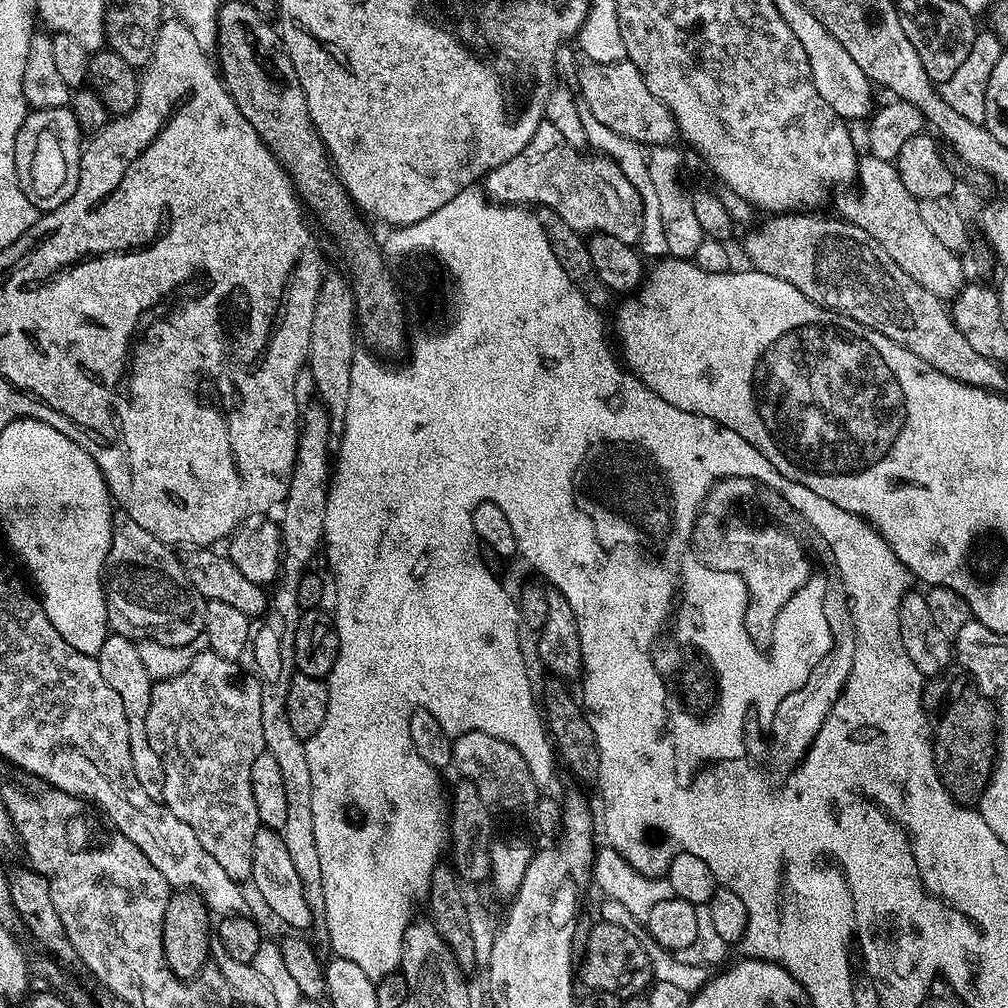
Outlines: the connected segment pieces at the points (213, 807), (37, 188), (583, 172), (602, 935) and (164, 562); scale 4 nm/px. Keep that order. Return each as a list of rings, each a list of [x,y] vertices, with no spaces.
[[[205,650],[196,655],[194,662],[190,662],[190,666],[186,666],[186,670],[182,670],[182,674],[178,674],[174,678],[155,681],[150,694],[150,710],[146,714],[146,738],[150,742],[154,754],[158,754],[158,758],[162,762],[162,770],[164,771],[162,800],[165,807],[194,830],[199,845],[205,847],[206,852],[216,859],[218,866],[222,866],[222,870],[226,870],[226,874],[230,874],[232,880],[244,882],[252,874],[251,855],[254,851],[254,836],[255,832],[262,826],[258,818],[258,806],[254,806],[254,790],[250,790],[250,770],[254,767],[254,758],[258,758],[258,754],[265,751],[265,747],[262,738],[262,690],[260,682],[251,671],[243,672],[239,668],[240,666],[237,661],[227,660],[214,654],[211,650]]]
[[[71,107],[29,111],[14,142],[14,166],[26,198],[41,212],[62,206],[78,186],[82,133]]]
[[[541,122],[538,130],[534,130],[534,138],[514,158],[502,162],[502,166],[493,168],[486,177],[486,192],[495,203],[501,206],[512,206],[517,202],[525,205],[536,204],[540,208],[552,208],[566,226],[570,226],[575,232],[591,234],[614,234],[614,238],[622,238],[622,242],[635,245],[640,238],[643,228],[643,199],[638,190],[622,174],[622,170],[616,165],[616,161],[609,156],[599,154],[586,155],[583,151],[576,151],[564,140],[557,127],[547,122]]]
[[[596,922],[590,931],[590,938],[586,942],[586,954],[578,964],[578,976],[584,979],[585,989],[598,992],[609,992],[621,998],[639,996],[653,983],[650,958],[643,949],[641,937],[623,929],[620,925]]]
[[[119,510],[113,511],[112,514],[112,537],[110,538],[110,550],[108,551],[108,561],[104,563],[104,601],[106,602],[106,610],[108,611],[108,626],[115,635],[125,636],[128,640],[139,642],[141,640],[153,640],[154,642],[162,642],[162,646],[184,646],[189,644],[202,635],[204,631],[204,597],[197,594],[192,583],[186,578],[184,573],[184,565],[179,555],[175,556],[173,549],[167,544],[163,544],[158,538],[154,538],[154,534],[150,534],[150,530],[142,530],[142,526],[138,526],[138,522],[134,522],[134,518],[130,518],[130,514]]]

